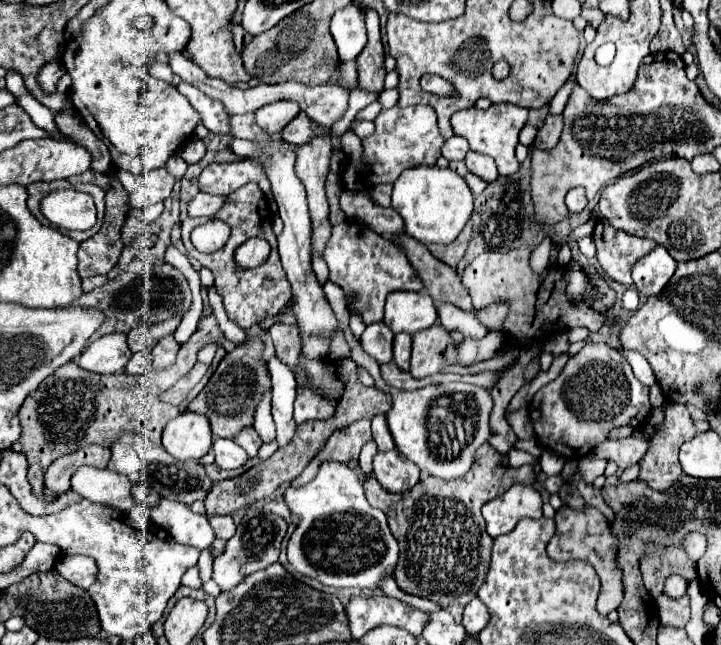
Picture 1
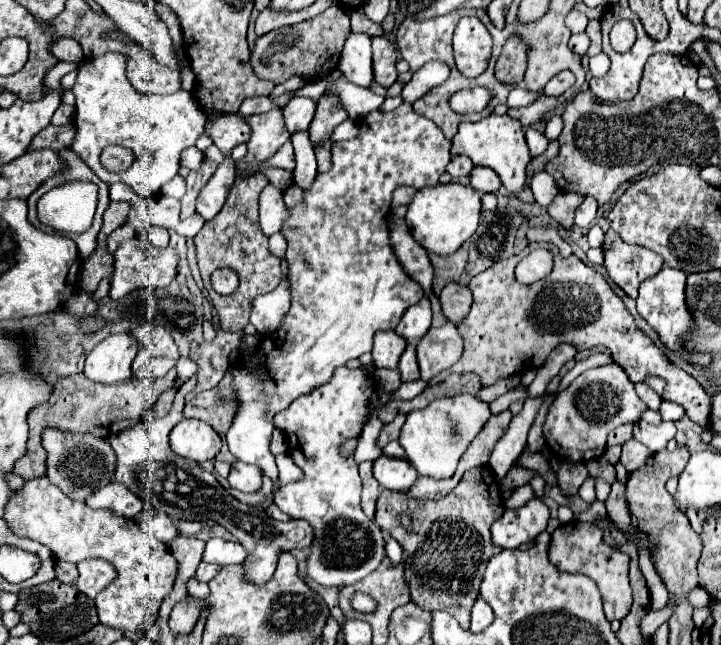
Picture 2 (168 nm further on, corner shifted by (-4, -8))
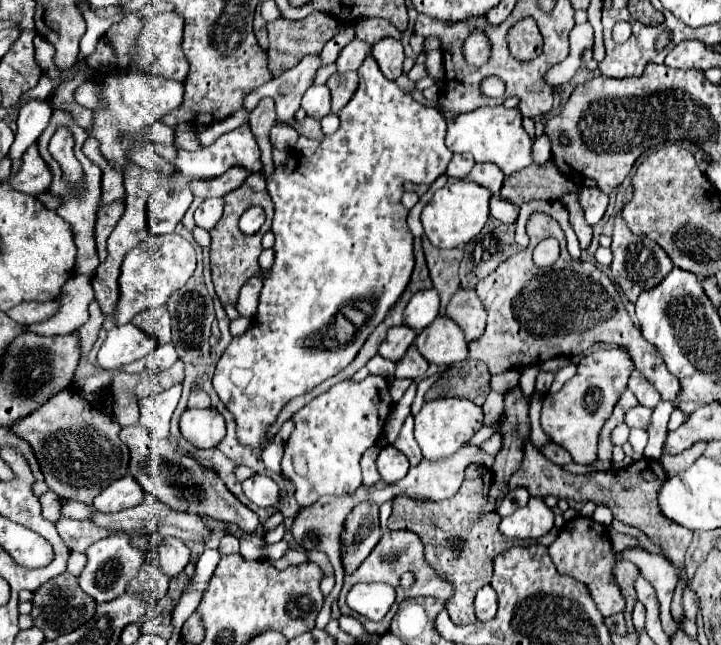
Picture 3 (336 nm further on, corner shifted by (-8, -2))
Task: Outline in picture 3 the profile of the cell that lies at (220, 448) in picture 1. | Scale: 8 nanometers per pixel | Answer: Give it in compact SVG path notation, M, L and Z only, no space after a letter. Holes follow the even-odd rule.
M257 474L249 480L245 480L243 492L253 504L257 504L261 508L275 508L281 502L279 486L269 476L263 476L263 474Z

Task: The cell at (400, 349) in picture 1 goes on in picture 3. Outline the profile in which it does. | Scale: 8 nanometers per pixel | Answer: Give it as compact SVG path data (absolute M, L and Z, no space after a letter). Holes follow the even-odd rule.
M411 346L407 350L407 354L397 362L397 370L395 370L395 378L419 378L427 372L429 368L429 362L417 352L415 346Z

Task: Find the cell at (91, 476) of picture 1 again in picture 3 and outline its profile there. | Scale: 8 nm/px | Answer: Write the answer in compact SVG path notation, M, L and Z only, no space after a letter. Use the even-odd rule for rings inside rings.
M123 476L115 480L111 486L107 486L101 494L95 496L95 510L99 512L119 512L133 506L139 506L143 502L143 488L135 482L131 476Z

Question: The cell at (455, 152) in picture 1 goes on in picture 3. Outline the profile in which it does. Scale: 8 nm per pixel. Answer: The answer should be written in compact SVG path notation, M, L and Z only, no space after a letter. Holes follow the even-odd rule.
M453 154L451 162L447 166L447 176L463 180L469 176L473 166L475 166L475 160L471 158L471 154Z

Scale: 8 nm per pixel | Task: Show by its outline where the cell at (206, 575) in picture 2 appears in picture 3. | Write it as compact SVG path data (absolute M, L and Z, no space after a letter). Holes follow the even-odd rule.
M225 534L225 536L221 538L221 544L219 544L219 554L221 554L221 556L229 556L229 554L237 554L237 550L239 550L239 540L237 540L237 536Z

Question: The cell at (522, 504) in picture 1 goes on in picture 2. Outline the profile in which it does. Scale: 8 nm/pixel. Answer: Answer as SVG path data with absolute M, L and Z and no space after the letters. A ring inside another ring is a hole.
M533 498L521 508L505 510L503 516L491 524L491 536L501 548L519 548L543 532L547 522L549 508L539 498Z

